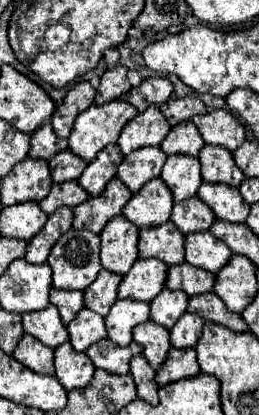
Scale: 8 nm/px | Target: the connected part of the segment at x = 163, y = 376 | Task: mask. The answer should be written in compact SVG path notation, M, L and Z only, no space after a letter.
M171 348L167 360L163 362L163 366L157 370L155 382L159 386L165 386L169 382L175 380L183 380L183 378L191 378L197 376L199 364L197 364L197 356L195 356L195 348L183 348L183 350L175 350Z

